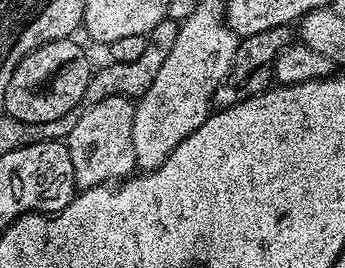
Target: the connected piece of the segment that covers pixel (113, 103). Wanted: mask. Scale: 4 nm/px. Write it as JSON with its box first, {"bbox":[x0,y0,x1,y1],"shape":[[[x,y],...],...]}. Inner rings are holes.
{"bbox":[67,95,137,188],"shape":[[[112,95],[98,103],[88,104],[77,115],[75,129],[71,129],[67,142],[78,188],[104,187],[134,174],[137,162],[135,161],[135,144],[131,142],[131,129],[135,129],[135,103],[128,95]]]}

